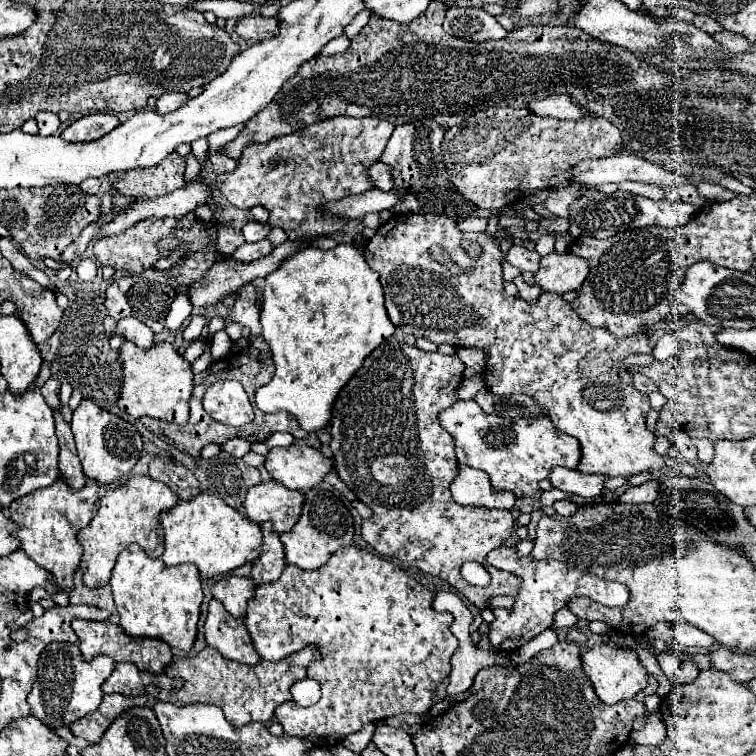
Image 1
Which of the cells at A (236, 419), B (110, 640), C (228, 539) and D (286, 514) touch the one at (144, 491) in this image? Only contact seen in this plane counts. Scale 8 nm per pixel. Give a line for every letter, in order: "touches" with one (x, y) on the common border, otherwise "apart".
A: apart
B: apart
C: touches (161, 526)
D: apart

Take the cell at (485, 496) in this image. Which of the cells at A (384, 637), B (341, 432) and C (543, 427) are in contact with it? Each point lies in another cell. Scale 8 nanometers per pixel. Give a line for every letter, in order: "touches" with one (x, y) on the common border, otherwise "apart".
A: apart
B: touches (469, 505)
C: touches (489, 479)

